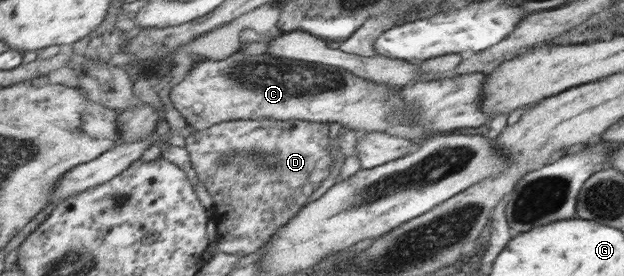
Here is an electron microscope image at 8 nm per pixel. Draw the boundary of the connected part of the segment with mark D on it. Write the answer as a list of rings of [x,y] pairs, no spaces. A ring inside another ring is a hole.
[[[262,118],[260,120],[232,120],[222,122],[211,126],[210,128],[196,131],[186,137],[185,148],[190,154],[193,168],[196,170],[200,181],[205,189],[213,196],[214,200],[214,216],[218,222],[218,240],[215,248],[209,248],[212,256],[218,251],[226,254],[254,254],[260,246],[267,244],[271,236],[278,230],[278,227],[285,227],[295,216],[295,213],[302,207],[302,204],[308,204],[310,200],[314,200],[314,192],[318,192],[318,188],[322,188],[322,184],[326,184],[326,178],[330,173],[330,140],[327,139],[327,123],[314,123],[306,120],[274,120],[273,118]]]

